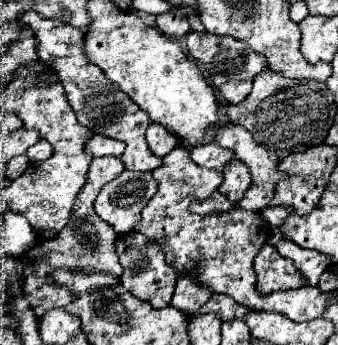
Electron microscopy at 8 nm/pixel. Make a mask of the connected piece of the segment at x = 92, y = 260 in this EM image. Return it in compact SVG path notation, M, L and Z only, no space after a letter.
M117 156L93 158L93 162L89 166L87 182L75 200L67 226L59 232L57 238L43 240L21 256L23 276L25 276L23 292L25 292L27 302L35 310L37 318L41 318L45 312L49 312L53 308L61 308L61 306L67 306L69 302L73 302L73 296L69 296L67 286L59 286L57 282L47 282L49 272L53 272L53 268L67 268L67 270L75 270L75 272L83 272L83 274L107 272L107 274L113 274L115 278L119 278L123 274L123 266L119 264L117 248L115 248L117 232L111 230L111 226L107 226L107 222L103 222L93 210L93 202L95 202L99 190L107 182L111 182L115 176L119 176L123 170L125 170L125 166L123 166L121 158L117 158Z

